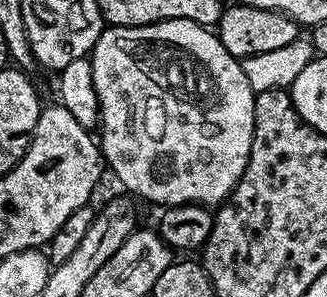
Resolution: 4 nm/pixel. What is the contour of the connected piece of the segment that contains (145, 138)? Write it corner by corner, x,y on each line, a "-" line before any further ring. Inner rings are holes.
186,18
133,28
108,26
92,48
90,59
100,107
98,143
102,160
129,188
127,191
164,208
225,203
250,158
256,93
247,81
241,61
222,46
219,35
211,27

